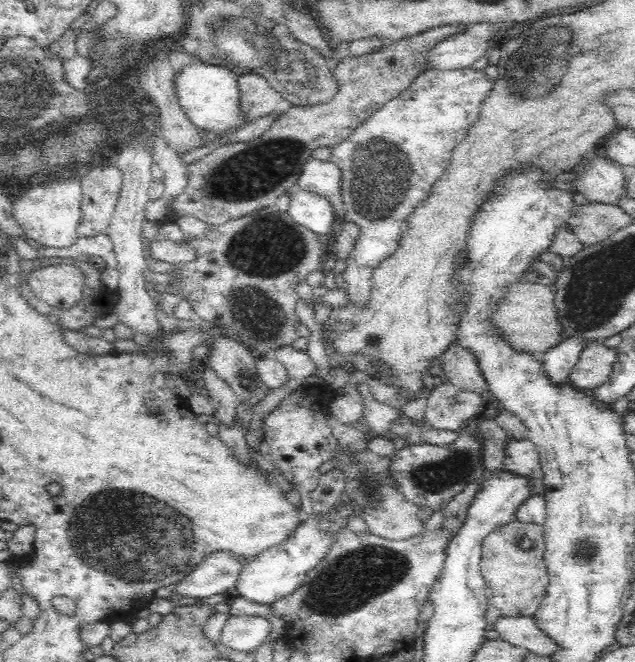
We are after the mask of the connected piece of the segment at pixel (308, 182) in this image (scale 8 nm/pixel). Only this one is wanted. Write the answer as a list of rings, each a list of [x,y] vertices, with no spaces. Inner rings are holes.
[[[310,157],[302,166],[296,188],[326,198],[338,215],[337,224],[341,224],[343,201],[340,195],[340,182],[341,171],[332,161],[321,161]]]

